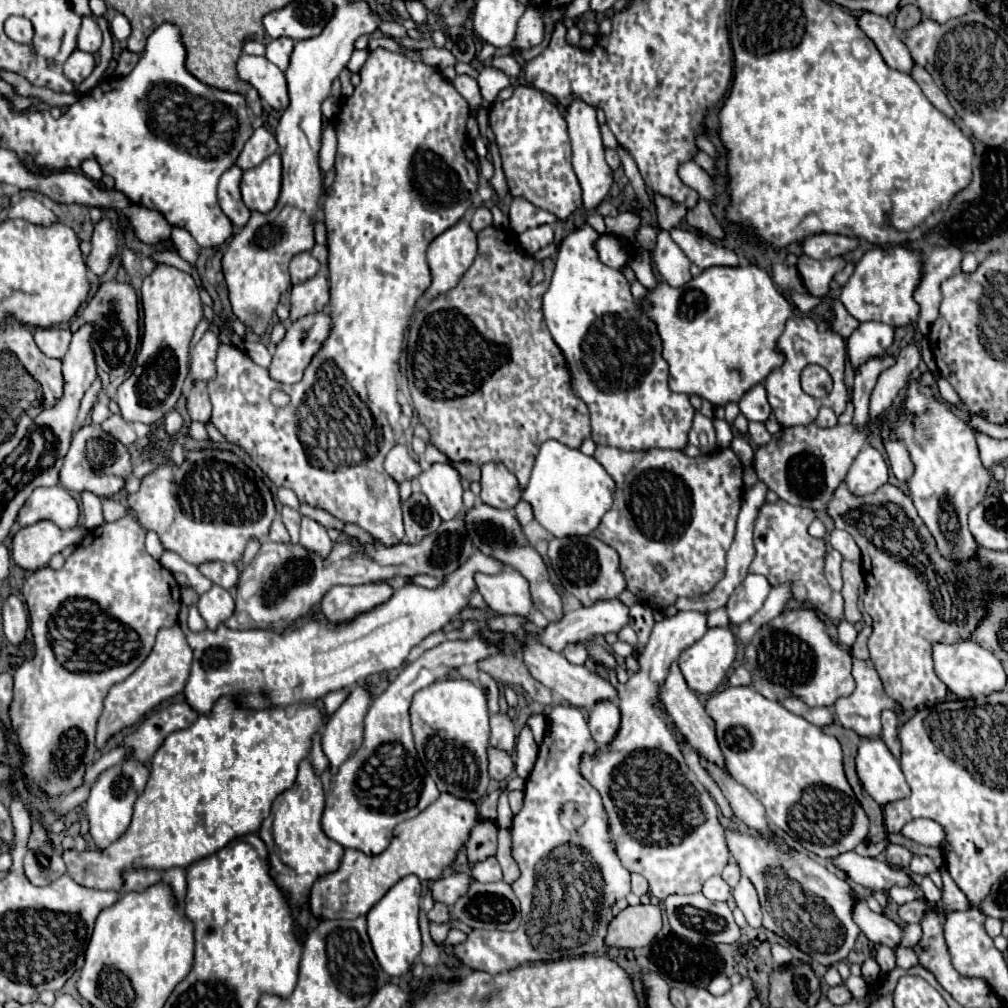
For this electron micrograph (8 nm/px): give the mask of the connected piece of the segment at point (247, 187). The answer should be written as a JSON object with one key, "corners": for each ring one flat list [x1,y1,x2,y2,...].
{"corners":[[272,154,256,168,244,172,240,182,244,204,256,212,272,210,280,196,280,182,282,182,282,162,278,154]]}

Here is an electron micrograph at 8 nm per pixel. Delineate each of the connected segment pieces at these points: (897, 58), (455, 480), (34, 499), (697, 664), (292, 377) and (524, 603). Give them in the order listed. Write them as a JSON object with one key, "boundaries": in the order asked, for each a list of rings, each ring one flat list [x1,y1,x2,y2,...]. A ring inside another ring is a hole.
{"boundaries":[[[862,12,858,16,858,26,860,30,876,44,878,52,882,54,884,62,900,72,910,72,914,66,914,60,904,46,904,42,896,36,898,32,894,26,888,22,888,18,872,14,872,12]],[[432,464,418,476,422,494,442,520,452,520,462,510,460,474,450,464]],[[60,484,48,488,36,488,26,500,18,514,20,526,30,526,40,520,50,520,62,530,74,528,78,524,78,502]],[[710,628,696,644,692,644,688,650,684,650,680,654,680,670,690,686,690,690,698,692,698,694,712,694,718,690,718,686,722,684,722,680,726,678,730,666,736,660,736,636,730,628]],[[326,312,308,314,296,322,292,322,286,330,286,336,276,344,276,352,272,356,272,364,268,366,270,378,274,378,280,384,294,384,302,380,302,374,306,366,310,364,312,356,322,348,322,342,328,338,330,332,330,316]],[[504,570,500,574,476,574,478,592,484,596,490,610,496,614,528,616,532,610,532,596,528,580,518,570]]]}

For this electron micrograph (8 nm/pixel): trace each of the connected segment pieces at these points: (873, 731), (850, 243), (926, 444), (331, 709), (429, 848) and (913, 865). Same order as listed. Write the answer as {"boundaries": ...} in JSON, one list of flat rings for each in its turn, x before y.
{"boundaries":[[[852,660,852,676,856,680,856,690,854,694,846,696,846,698,838,698,834,704,834,712,836,712,836,720,840,726,854,730,860,738,878,738,882,724,880,724,880,714,884,710,892,710,892,712,900,712,902,706,898,702,894,702,882,686,882,680,874,668,874,664,870,660]],[[814,234,800,242,802,252,810,258,822,260,822,258,834,258,842,256,858,246,856,238,840,236,840,234]],[[906,388,904,408,906,412,898,420,882,420,880,436,898,438,906,444,914,464,914,474,908,478,910,498,936,538,942,556,950,560,972,558,978,544,968,530,968,512,984,500,992,478,980,462,974,432,946,404,924,396,918,388]],[[342,688,338,692,330,692,324,698,324,710,326,710,326,714,334,714,340,708,340,704,348,698,348,694,350,694,350,688]],[[442,792,440,798,424,812,420,812,416,818,404,820,396,826,392,842,384,852,376,856,366,856,360,850,346,850,340,868,332,874,322,876,312,886,310,896,312,914,324,920,338,918,340,912,342,918,358,918,368,914,368,910,398,880,402,880,408,874,416,874,422,882,440,878,444,868,448,868,456,860,460,848,468,840,470,830,474,828,476,822,478,822,478,808,474,802]],[[914,856,912,862,910,862,910,870,918,876,928,876,932,872,936,872,936,864,928,858,928,856]]]}

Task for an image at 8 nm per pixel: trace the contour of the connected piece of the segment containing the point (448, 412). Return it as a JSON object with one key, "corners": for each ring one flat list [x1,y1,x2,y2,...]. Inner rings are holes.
{"corners":[[494,226,484,228,478,232,478,256,472,262,472,266,466,270,466,274,460,278,458,286,448,290,448,294,440,294,436,296,424,310,416,312,414,318,410,320,410,328,408,328,408,386,410,386,410,394,412,394,412,402,414,408,418,412,420,422,428,428,430,432,430,440,432,444,446,454,452,462,472,462,476,466,482,466,486,462,502,462,516,478,520,484,520,490,526,488,528,478,530,478,530,470,534,464,534,458,538,454,538,448,542,442,546,440,558,440,562,444,566,444,568,448,580,448,580,444,590,438,590,416,588,416,588,408,584,406,584,402,574,394,572,390,572,376,568,374,568,364,564,362,564,354,562,350,556,346,556,342,552,340,544,316,542,316,542,296,550,284,552,278,552,270,554,270,554,262,550,258,546,258,544,262,544,280,540,284,530,284,532,278,532,268,534,268,534,258,526,256,522,252,516,250,516,240,510,234,504,234,504,230,498,230]]}

